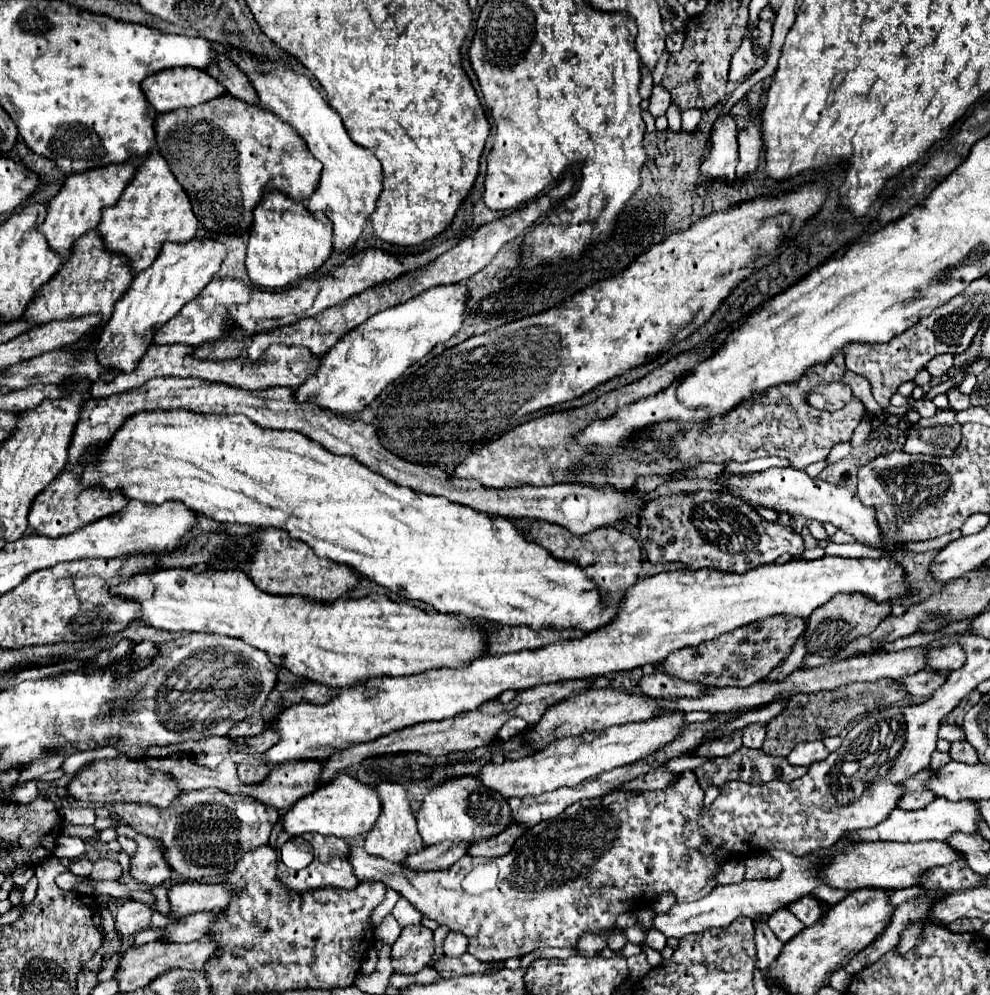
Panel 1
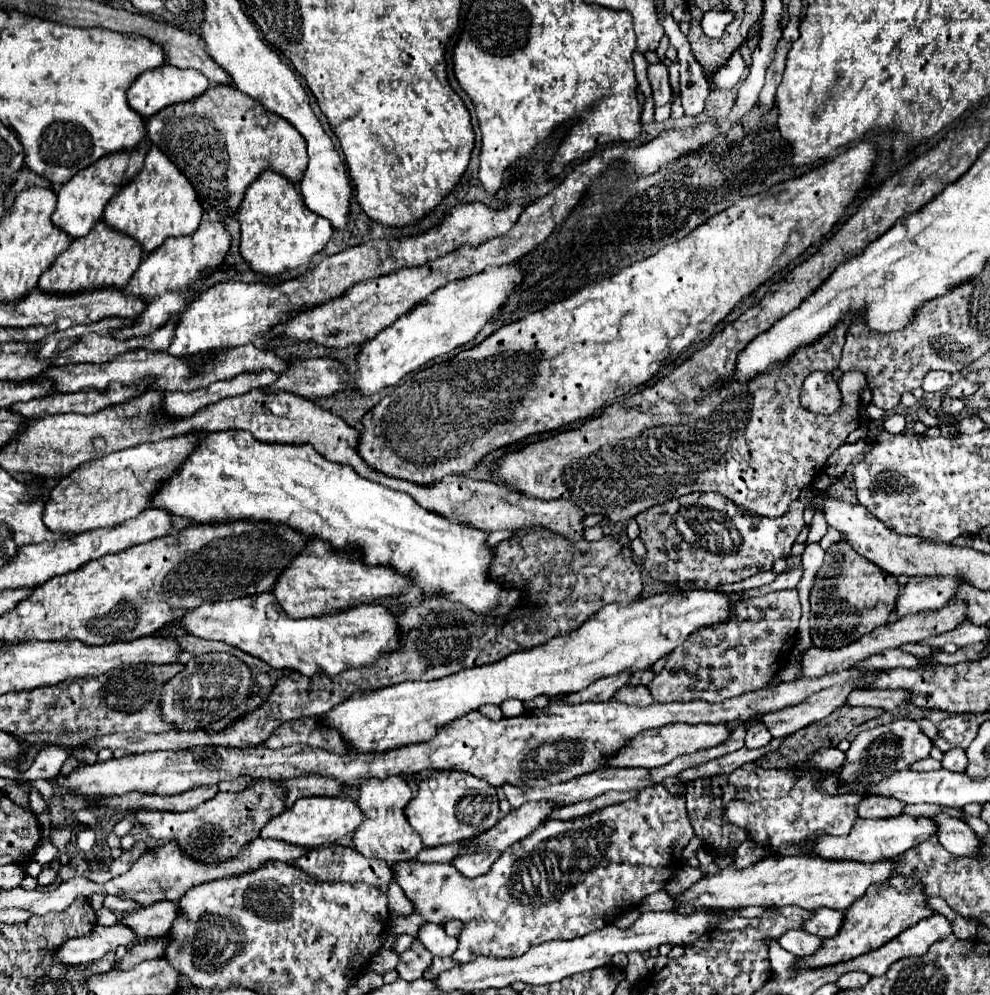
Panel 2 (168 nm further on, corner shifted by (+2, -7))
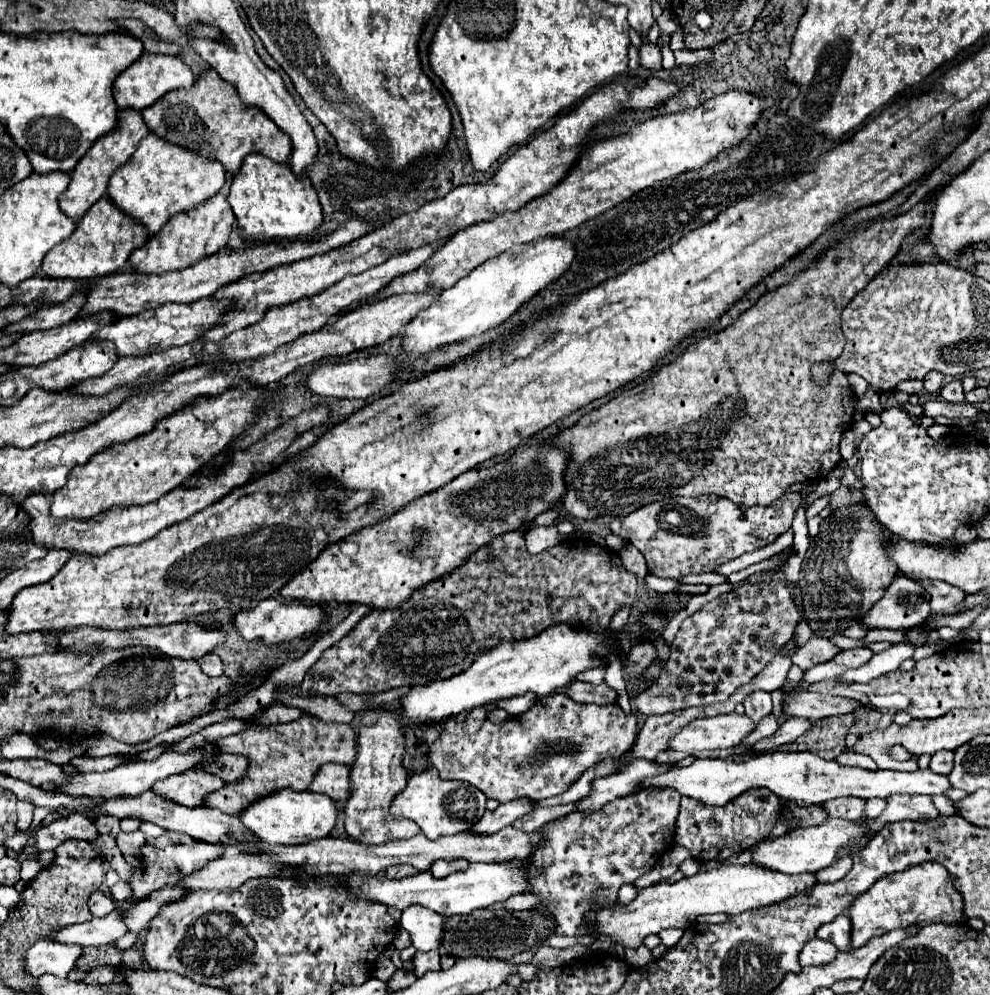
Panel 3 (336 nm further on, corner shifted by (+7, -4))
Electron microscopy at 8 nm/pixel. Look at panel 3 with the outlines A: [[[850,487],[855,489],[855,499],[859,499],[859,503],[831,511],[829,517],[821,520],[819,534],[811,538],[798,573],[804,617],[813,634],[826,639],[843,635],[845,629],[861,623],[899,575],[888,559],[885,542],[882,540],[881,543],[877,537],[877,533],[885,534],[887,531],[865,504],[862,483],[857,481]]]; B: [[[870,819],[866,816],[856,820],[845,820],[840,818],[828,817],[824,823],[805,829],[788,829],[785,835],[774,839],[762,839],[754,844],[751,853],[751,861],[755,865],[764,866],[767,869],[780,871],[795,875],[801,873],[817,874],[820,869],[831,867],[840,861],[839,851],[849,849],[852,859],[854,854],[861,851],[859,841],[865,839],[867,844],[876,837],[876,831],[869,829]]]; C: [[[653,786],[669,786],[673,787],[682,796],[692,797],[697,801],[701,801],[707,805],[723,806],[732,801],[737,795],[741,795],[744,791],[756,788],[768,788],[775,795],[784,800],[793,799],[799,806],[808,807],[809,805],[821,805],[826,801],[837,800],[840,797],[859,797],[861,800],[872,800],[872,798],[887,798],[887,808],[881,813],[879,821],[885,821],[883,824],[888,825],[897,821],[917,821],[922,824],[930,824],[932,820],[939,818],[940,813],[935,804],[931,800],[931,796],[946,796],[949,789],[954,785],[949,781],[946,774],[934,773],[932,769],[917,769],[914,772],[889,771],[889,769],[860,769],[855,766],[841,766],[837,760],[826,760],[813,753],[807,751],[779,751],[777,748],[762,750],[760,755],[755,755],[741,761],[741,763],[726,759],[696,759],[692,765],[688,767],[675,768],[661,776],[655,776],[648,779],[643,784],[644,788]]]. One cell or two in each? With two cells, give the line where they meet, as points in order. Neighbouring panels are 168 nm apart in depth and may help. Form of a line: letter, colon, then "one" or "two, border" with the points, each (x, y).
A: one
B: one
C: two, border (930, 796), (916, 793), (891, 795), (887, 798)

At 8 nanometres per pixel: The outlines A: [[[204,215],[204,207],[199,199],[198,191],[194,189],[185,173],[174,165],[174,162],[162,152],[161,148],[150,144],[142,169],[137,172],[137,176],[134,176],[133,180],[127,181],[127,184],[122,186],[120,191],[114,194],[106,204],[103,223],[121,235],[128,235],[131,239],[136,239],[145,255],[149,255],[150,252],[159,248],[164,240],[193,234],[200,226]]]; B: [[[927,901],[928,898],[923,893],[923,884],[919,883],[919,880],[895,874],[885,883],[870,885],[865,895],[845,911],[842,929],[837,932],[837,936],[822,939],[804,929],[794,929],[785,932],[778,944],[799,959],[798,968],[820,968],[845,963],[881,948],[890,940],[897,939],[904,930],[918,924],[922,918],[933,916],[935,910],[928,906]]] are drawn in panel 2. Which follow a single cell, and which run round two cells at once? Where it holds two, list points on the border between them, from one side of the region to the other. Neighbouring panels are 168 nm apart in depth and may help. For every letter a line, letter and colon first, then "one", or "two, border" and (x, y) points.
A: one
B: two, border (823, 939), (821, 946), (816, 951), (799, 959)

